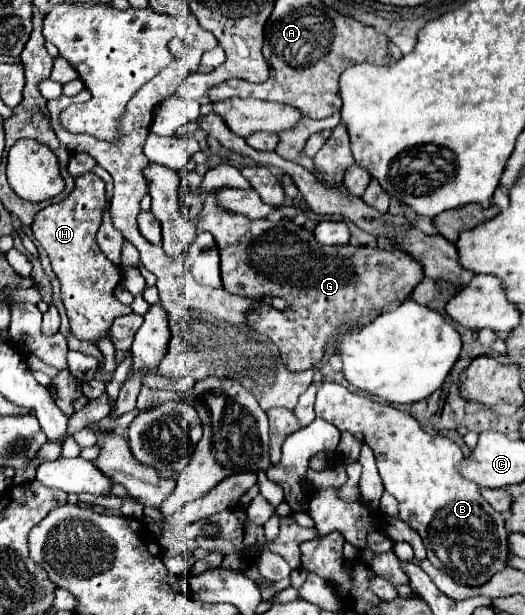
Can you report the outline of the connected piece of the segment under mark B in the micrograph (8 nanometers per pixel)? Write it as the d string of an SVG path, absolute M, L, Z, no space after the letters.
M324 382L320 386L316 394L316 416L334 424L338 430L350 430L354 434L356 428L356 432L364 436L364 440L374 450L376 466L384 488L400 502L400 518L406 520L422 536L428 560L436 568L444 570L456 584L464 586L482 586L496 572L502 572L506 568L504 560L508 556L508 532L504 528L504 518L500 512L488 506L476 482L464 480L464 476L460 476L458 464L464 462L464 454L454 442L444 436L436 436L432 440L432 436L424 432L422 426L410 414L394 406L374 402L366 396L352 394L348 388L336 382Z

